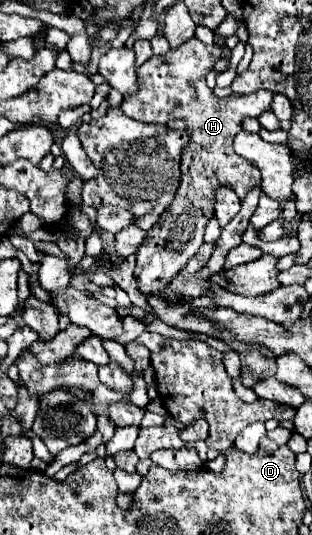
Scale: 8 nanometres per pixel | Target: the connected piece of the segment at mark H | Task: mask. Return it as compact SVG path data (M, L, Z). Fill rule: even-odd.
M191 38L185 42L185 46L180 46L177 50L169 50L165 56L153 56L149 62L141 64L137 70L137 80L139 80L139 92L135 96L125 96L121 110L133 118L133 120L141 120L141 122L169 122L169 120L185 120L189 124L187 132L191 136L189 146L185 148L183 156L181 156L181 188L177 190L177 196L171 204L171 208L167 208L159 220L155 222L155 226L151 230L147 230L147 236L143 240L143 244L137 250L137 266L135 266L135 280L139 284L139 290L143 294L153 294L157 292L157 288L163 288L171 276L175 276L181 268L185 268L187 260L199 250L199 246L203 244L203 230L205 224L209 222L209 218L213 218L213 188L217 188L217 184L229 184L239 198L245 198L249 190L257 188L261 184L261 174L257 172L257 168L253 168L253 164L249 164L247 160L237 158L237 154L233 152L233 138L235 134L241 130L241 120L247 116L259 116L263 112L271 111L271 100L273 100L273 92L263 92L257 90L248 95L240 95L233 93L227 98L219 98L213 94L213 90L205 84L205 76L211 72L215 60L221 56L221 50L215 44L203 44L199 38Z

